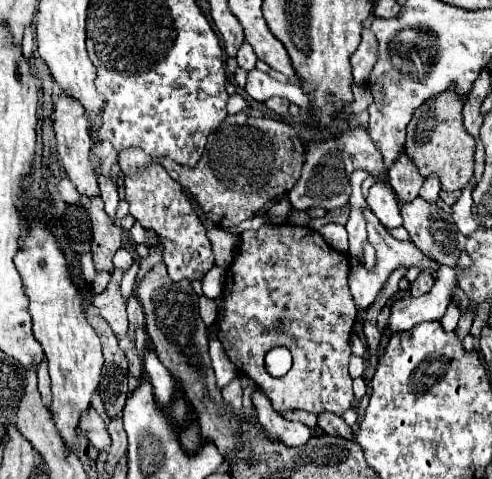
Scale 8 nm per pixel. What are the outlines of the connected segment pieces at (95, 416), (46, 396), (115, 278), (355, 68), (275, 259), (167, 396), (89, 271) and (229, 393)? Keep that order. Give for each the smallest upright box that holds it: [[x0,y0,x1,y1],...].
[[80,406,112,450],[38,362,52,408],[92,270,128,338],[352,26,376,84],[218,224,356,416],[144,350,178,406],[80,254,96,282],[222,378,242,410]]

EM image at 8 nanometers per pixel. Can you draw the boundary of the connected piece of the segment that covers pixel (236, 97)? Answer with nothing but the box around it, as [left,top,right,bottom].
[226,94,248,114]

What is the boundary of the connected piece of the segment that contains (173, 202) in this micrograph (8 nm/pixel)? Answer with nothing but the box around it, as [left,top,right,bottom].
[124,162,214,280]

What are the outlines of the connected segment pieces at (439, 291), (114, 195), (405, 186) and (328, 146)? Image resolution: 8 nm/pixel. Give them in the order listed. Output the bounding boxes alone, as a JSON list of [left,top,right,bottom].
[[386,254,472,336],[98,174,120,220],[388,152,424,202],[288,128,384,210]]

